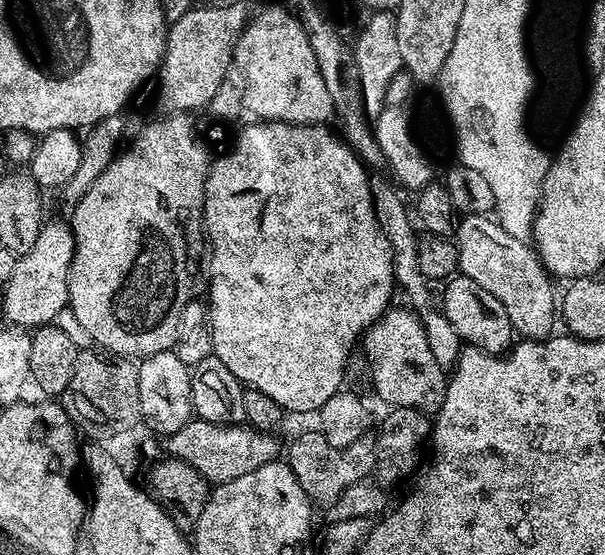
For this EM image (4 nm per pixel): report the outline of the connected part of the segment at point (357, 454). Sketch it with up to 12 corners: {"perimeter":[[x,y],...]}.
{"perimeter":[[316,430],[286,448],[313,505],[369,479],[376,437],[330,446]]}

